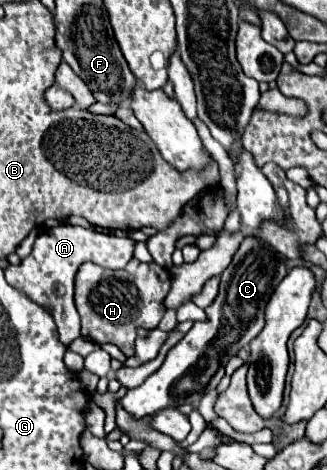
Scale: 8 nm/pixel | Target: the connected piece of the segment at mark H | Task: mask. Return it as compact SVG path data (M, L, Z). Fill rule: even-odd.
M132 259L124 269L112 271L94 263L84 263L76 273L76 309L82 317L82 335L94 343L114 343L126 357L134 355L136 327L154 329L162 315L162 301L170 291L168 269L156 263Z

